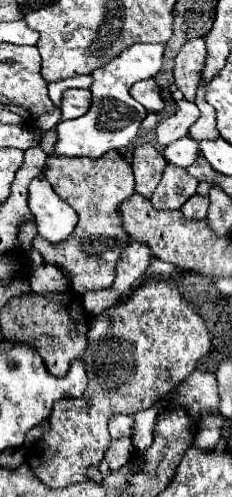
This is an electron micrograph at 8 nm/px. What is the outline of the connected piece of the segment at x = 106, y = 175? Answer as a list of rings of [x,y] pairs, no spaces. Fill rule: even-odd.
[[[108,151],[100,159],[88,159],[88,157],[50,157],[44,167],[44,177],[50,181],[54,191],[74,207],[78,213],[78,225],[74,229],[74,235],[62,243],[62,247],[50,247],[46,239],[40,235],[34,239],[34,249],[38,249],[44,255],[46,263],[52,263],[70,275],[70,287],[74,293],[82,295],[86,291],[98,291],[98,289],[112,289],[114,283],[114,263],[118,261],[118,255],[122,253],[122,247],[126,247],[130,241],[126,239],[126,231],[118,227],[118,207],[122,199],[128,199],[134,193],[134,175],[130,163],[122,159],[118,151]],[[82,231],[98,231],[98,235],[82,235]]]

